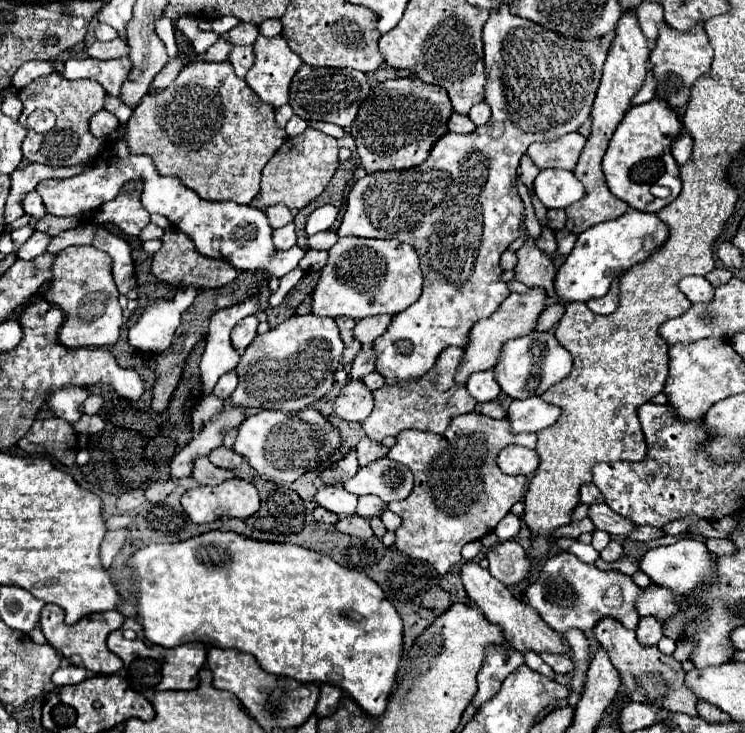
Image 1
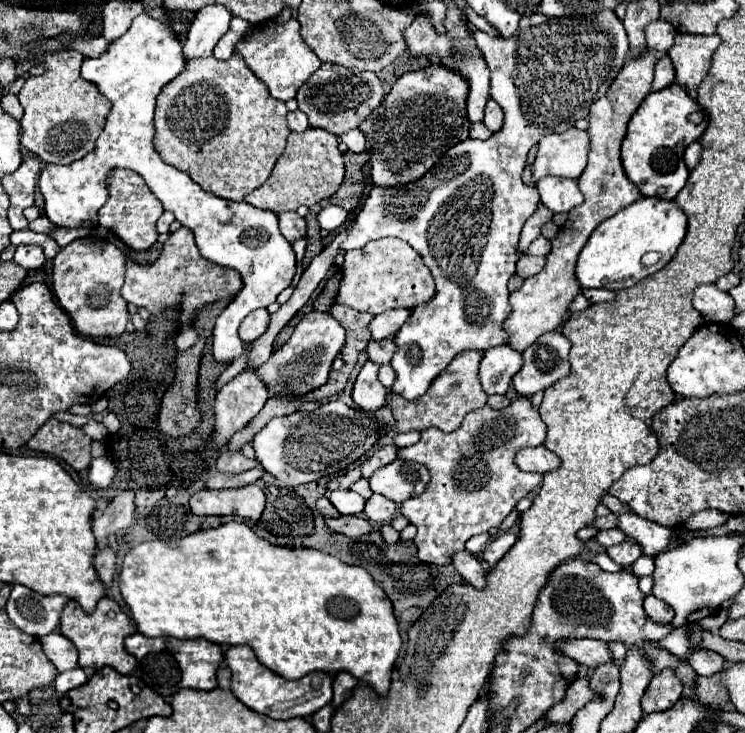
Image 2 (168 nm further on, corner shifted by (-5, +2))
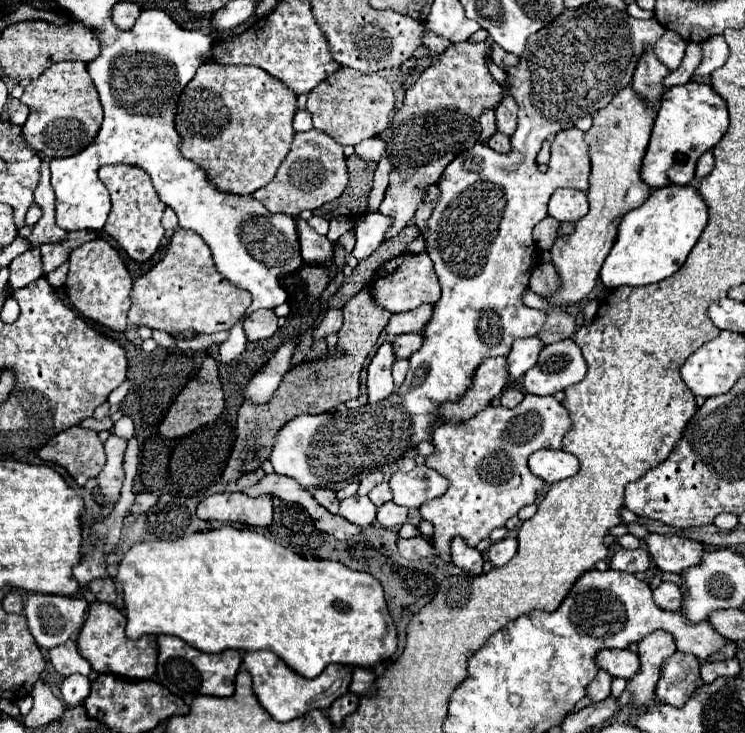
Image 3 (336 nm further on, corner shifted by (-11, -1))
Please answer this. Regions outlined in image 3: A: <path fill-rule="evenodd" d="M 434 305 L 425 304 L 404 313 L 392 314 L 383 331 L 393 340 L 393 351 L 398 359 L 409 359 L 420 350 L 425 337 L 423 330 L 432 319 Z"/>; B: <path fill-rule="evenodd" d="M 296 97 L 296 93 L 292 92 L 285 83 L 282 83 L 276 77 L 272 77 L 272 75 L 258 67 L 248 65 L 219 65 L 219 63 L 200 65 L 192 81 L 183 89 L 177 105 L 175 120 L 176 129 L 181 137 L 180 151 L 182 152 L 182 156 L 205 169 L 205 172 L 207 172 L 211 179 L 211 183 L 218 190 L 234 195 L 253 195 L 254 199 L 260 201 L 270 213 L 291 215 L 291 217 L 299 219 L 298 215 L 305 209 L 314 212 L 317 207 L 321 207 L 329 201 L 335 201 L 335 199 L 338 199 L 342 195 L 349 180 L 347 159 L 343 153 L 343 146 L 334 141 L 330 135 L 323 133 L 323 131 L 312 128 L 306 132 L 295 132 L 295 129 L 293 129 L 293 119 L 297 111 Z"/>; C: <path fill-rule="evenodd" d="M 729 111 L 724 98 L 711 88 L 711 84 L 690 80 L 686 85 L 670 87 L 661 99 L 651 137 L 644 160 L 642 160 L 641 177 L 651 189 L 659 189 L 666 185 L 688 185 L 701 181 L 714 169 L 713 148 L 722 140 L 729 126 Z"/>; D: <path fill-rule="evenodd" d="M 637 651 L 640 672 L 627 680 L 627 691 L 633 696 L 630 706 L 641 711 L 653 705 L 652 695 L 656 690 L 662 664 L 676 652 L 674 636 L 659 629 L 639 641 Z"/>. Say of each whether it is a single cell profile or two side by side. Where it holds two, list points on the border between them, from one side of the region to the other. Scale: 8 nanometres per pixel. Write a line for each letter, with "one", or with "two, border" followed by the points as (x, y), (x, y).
A: two, border (422, 332), (397, 334), (392, 339)
B: two, border (295, 132), (290, 148), (277, 171), (269, 181), (252, 194)
C: two, border (712, 150), (706, 150), (697, 159), (694, 170), (694, 178), (696, 180)
D: one

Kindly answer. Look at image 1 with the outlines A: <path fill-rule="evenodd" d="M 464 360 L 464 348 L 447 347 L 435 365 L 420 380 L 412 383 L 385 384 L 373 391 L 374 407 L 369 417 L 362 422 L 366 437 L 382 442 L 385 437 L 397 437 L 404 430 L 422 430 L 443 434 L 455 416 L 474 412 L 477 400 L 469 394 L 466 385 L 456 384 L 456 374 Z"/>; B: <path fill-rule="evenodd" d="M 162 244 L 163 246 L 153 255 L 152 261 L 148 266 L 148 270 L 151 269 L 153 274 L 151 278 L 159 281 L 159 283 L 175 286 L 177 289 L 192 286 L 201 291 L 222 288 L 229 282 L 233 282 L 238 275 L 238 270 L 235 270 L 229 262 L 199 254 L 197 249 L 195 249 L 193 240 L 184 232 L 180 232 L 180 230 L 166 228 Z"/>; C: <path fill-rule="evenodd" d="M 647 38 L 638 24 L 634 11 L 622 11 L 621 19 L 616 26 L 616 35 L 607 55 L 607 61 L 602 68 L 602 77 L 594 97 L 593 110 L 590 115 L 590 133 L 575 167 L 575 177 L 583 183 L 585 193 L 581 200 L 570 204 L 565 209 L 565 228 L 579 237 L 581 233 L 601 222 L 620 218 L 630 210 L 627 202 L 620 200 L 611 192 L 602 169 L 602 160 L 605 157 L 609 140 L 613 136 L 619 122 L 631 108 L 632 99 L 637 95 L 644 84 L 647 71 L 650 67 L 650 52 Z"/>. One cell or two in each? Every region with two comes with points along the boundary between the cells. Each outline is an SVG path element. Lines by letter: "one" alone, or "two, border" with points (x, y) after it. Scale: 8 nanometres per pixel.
A: one
B: one
C: one

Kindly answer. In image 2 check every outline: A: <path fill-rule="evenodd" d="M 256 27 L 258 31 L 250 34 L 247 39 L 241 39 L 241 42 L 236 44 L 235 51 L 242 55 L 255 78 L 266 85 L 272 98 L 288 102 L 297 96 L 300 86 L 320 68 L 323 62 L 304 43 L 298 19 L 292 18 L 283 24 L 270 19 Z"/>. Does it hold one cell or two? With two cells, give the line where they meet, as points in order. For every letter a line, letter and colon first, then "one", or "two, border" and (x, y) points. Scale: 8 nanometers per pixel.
A: one

